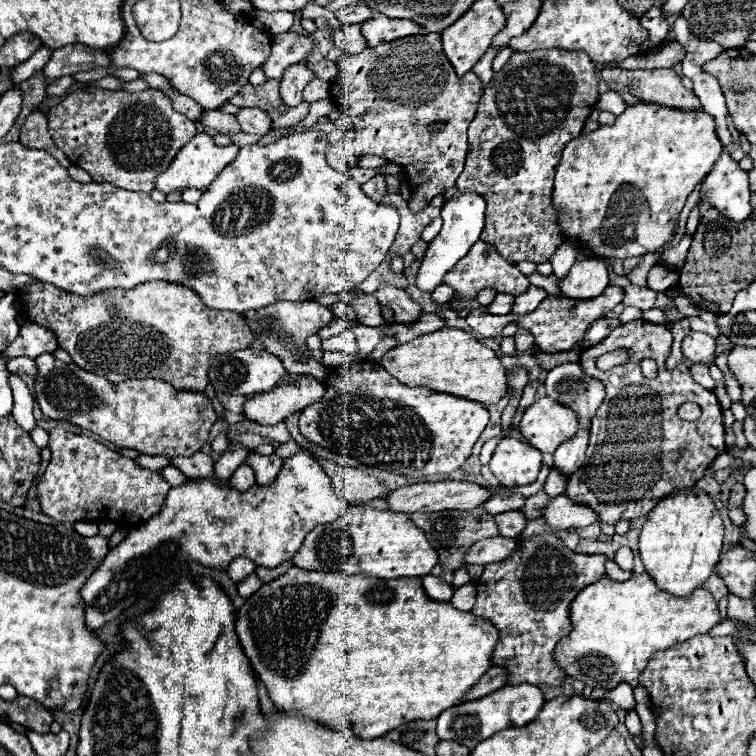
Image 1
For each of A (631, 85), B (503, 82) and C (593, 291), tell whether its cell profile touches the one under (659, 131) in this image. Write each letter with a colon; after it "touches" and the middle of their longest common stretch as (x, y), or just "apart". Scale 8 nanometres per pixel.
A: touches (671, 108)
B: touches (552, 189)
C: touches (597, 257)

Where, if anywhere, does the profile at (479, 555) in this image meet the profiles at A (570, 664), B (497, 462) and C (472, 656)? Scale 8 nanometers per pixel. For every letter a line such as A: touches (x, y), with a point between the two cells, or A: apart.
A: apart
B: apart
C: apart

